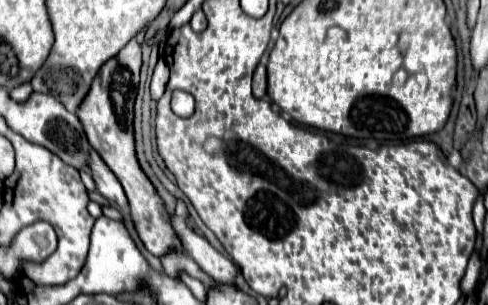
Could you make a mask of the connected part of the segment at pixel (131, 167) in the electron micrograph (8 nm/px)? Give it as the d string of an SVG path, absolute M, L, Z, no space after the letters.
M133 39L129 41L129 45L125 45L125 49L121 49L121 53L117 53L117 57L111 57L101 67L101 71L93 79L93 85L89 87L89 95L85 95L85 101L81 101L81 105L77 107L77 117L85 129L91 147L103 157L103 161L109 165L109 169L123 185L131 207L131 221L135 225L139 239L143 241L149 253L161 257L169 249L179 247L179 241L169 225L169 215L165 213L161 197L157 195L157 191L141 171L135 157L133 99L139 83L139 67L141 67L141 45Z

